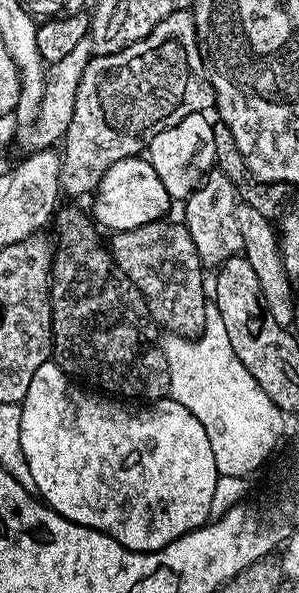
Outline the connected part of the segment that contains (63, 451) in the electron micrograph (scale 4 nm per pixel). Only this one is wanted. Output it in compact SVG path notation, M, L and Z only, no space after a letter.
M55 362L39 366L39 370L35 370L35 378L31 378L31 386L27 386L27 394L21 404L19 442L23 442L23 458L27 458L36 495L48 507L55 509L59 515L71 522L82 524L85 528L94 528L115 538L115 542L119 542L133 552L157 552L163 546L178 540L183 534L201 527L206 523L208 516L205 515L208 514L213 499L218 499L219 496L216 490L219 473L215 466L215 454L211 454L211 442L207 438L207 430L203 430L199 418L195 418L191 410L187 410L187 406L172 398L155 400L144 406L134 406L132 403L110 398L108 395L86 390L80 383L74 382Z

